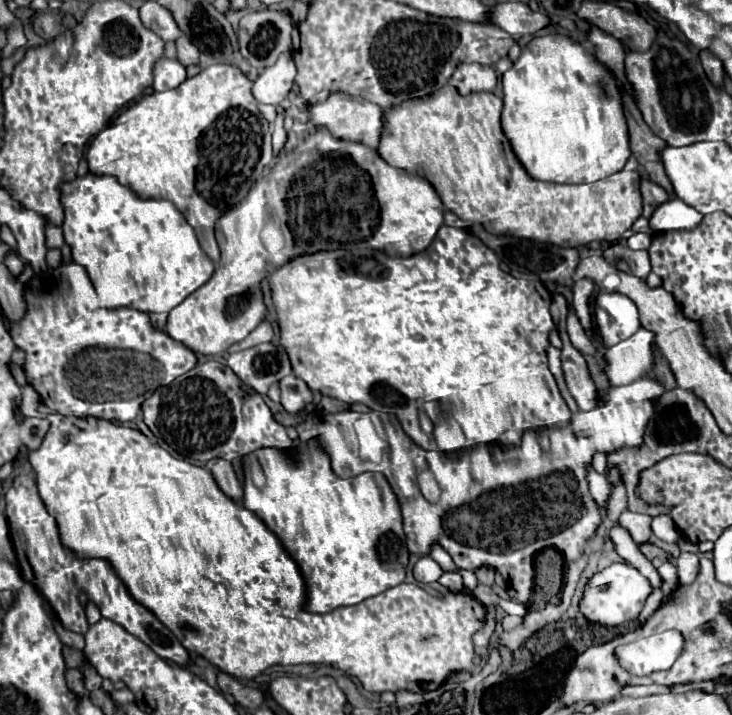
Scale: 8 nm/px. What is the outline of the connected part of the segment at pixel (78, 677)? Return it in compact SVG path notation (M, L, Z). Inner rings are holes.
M72 668L66 672L66 682L70 686L70 690L78 696L82 696L82 670L80 668Z

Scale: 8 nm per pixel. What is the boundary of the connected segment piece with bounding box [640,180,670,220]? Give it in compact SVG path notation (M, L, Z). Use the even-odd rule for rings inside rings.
M642 180L642 188L640 190L642 190L642 200L644 200L644 218L650 220L652 214L654 214L654 210L660 204L668 202L670 196L666 194L666 190L662 190L658 184L654 184L650 180Z

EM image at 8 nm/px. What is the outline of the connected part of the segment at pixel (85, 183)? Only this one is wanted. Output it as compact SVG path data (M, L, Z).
M86 174L62 186L64 206L64 240L72 248L72 258L88 270L88 276L100 298L100 308L114 310L130 306L142 312L170 312L182 304L192 292L204 286L212 274L214 264L202 252L194 228L184 220L178 208L168 200L140 198L132 188L118 184L112 176Z

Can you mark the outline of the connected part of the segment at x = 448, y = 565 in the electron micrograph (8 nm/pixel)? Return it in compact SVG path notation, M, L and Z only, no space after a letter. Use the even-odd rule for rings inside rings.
M434 546L434 550L430 552L430 556L444 568L444 570L456 570L456 566L454 566L454 562L452 562L452 558L440 548L440 546Z

